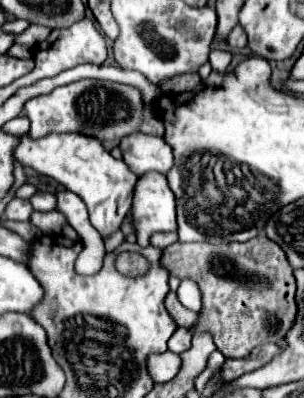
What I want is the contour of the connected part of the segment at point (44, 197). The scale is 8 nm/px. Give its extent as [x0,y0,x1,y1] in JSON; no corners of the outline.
[30,191,56,211]

